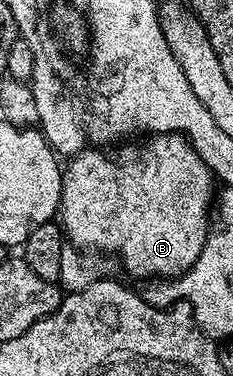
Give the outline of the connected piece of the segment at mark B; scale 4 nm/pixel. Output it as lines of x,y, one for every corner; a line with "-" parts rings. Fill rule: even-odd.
159,133
157,135
147,136
137,143
122,143
117,147
91,147
83,149
82,152
76,153
73,157
69,158
62,175
60,224
64,230
65,240
73,248
79,251
97,251
102,255
115,253
122,260
123,267
134,277
177,279
194,266
206,242
206,235
212,228
212,198
216,193
214,185
216,186
214,174
210,172
210,169
204,163
204,159
200,159
198,152
190,146
189,141
181,133

